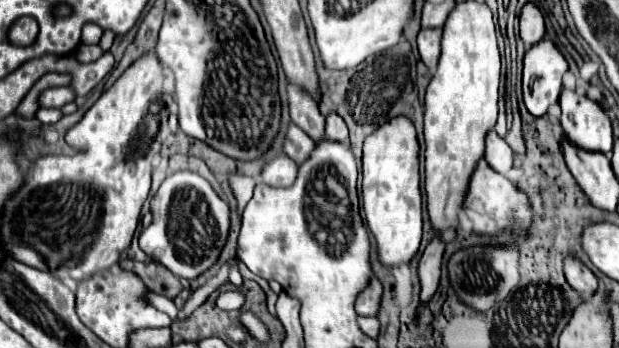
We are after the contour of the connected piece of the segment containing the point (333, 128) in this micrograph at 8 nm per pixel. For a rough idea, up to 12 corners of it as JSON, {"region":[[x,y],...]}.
{"region":[[337,113],[327,117],[327,139],[347,143],[349,131]]}

